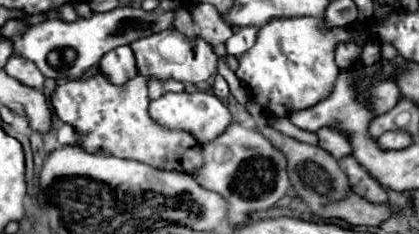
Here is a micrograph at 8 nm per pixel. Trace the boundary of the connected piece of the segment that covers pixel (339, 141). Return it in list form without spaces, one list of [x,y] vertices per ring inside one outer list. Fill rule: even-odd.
[[[319,129],[317,135],[319,135],[319,145],[323,149],[327,149],[329,153],[333,153],[337,159],[351,153],[351,145],[349,145],[345,135],[341,135],[341,133],[333,131],[333,129]]]

